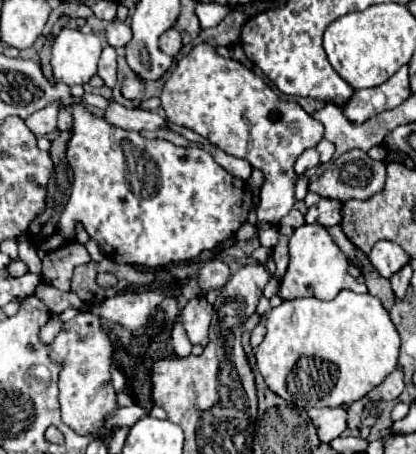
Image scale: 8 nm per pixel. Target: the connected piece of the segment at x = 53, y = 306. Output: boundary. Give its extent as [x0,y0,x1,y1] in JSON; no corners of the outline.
[35,283,89,313]

